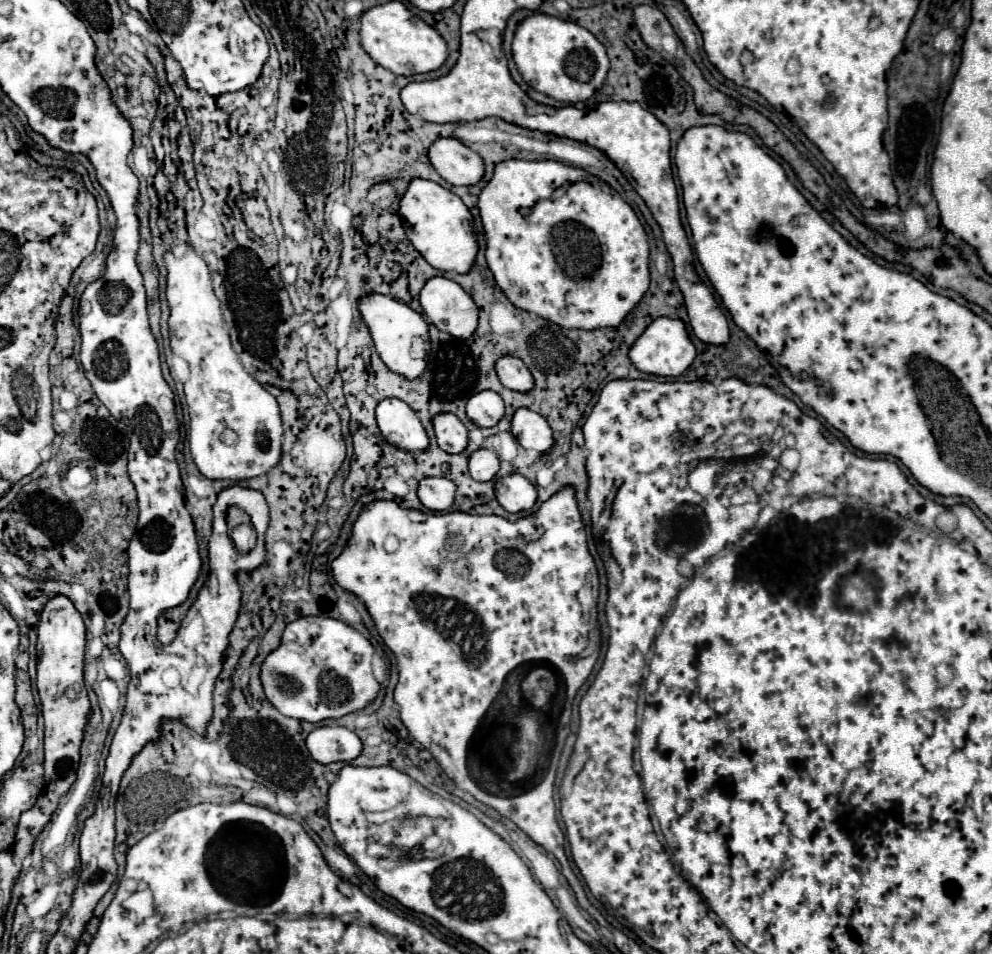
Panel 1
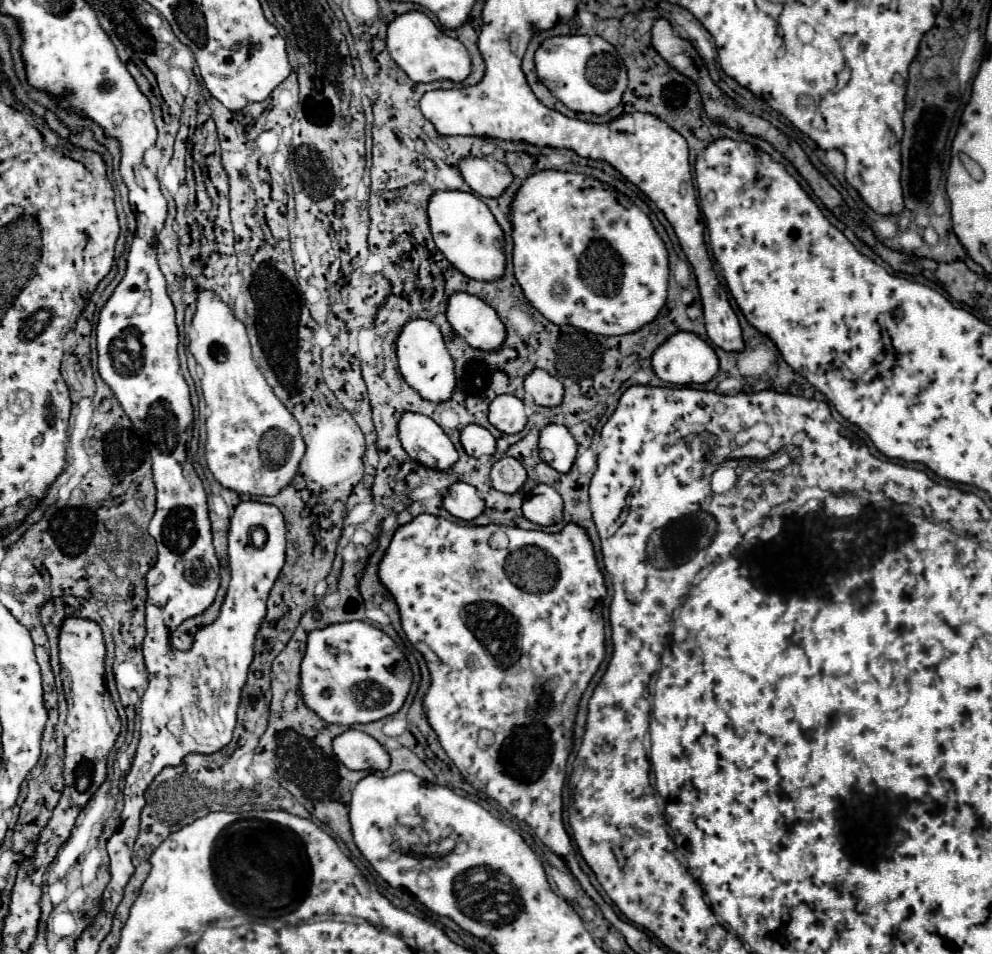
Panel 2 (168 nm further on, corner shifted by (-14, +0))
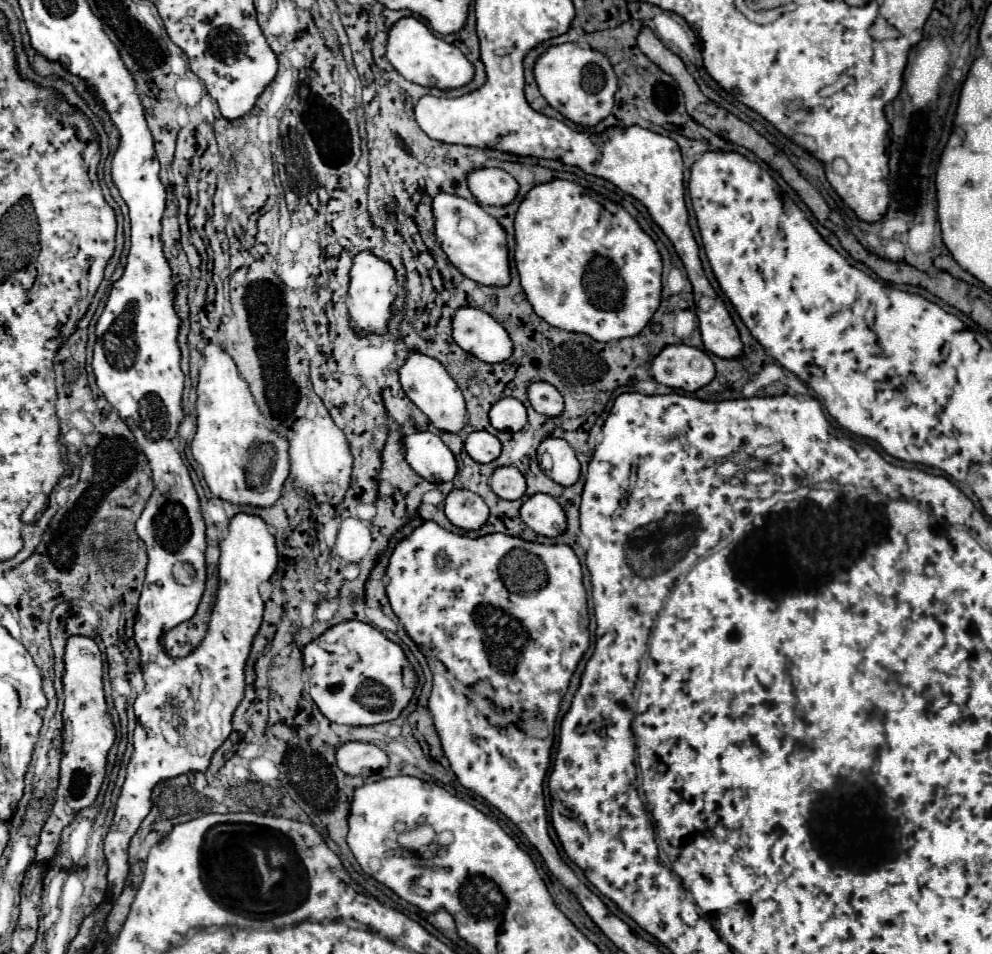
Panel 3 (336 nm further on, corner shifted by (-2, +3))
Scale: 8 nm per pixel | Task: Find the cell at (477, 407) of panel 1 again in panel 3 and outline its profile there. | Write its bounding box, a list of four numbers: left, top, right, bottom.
[488,398,526,432]

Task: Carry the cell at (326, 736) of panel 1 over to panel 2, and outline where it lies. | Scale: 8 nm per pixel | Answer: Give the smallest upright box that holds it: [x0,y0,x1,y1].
[334,729,390,771]

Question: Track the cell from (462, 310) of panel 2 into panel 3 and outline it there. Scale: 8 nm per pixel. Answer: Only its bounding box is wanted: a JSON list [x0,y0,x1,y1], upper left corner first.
[452,306,512,362]

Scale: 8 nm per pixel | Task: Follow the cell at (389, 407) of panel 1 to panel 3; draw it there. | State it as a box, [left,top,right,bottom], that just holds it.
[402,430,456,482]

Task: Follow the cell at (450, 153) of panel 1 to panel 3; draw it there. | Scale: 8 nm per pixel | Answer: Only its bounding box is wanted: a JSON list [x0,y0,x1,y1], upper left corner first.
[468,168,516,206]

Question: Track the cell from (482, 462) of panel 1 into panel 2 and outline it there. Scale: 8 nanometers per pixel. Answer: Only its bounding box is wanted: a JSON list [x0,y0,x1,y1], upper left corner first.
[490,457,528,495]

